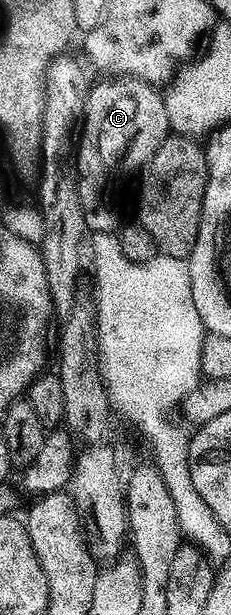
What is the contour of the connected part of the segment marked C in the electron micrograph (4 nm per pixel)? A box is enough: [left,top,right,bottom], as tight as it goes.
[76,78,171,233]

